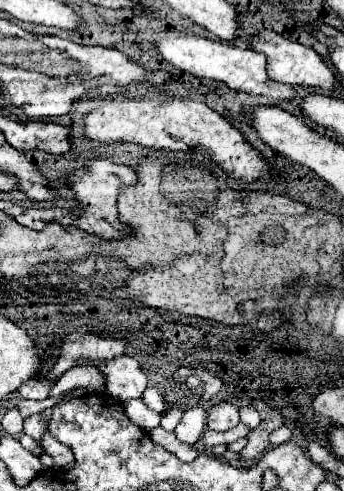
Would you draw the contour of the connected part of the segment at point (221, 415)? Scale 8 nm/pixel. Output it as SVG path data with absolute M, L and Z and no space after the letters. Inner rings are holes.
M218 403L206 419L206 427L210 427L212 431L228 431L230 427L238 425L240 417L238 417L238 407L232 403Z

